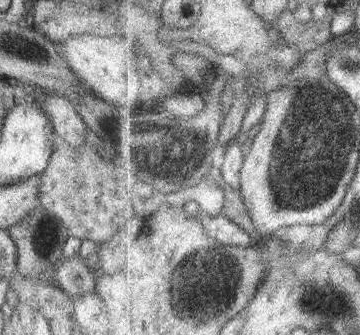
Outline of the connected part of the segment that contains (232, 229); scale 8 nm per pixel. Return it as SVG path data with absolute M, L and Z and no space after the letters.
M200 211L202 221L208 229L208 233L216 239L220 239L222 243L228 244L240 244L242 246L250 247L252 245L252 236L254 234L248 233L246 229L241 230L239 225L239 219L229 219L228 216L210 216L209 214Z

